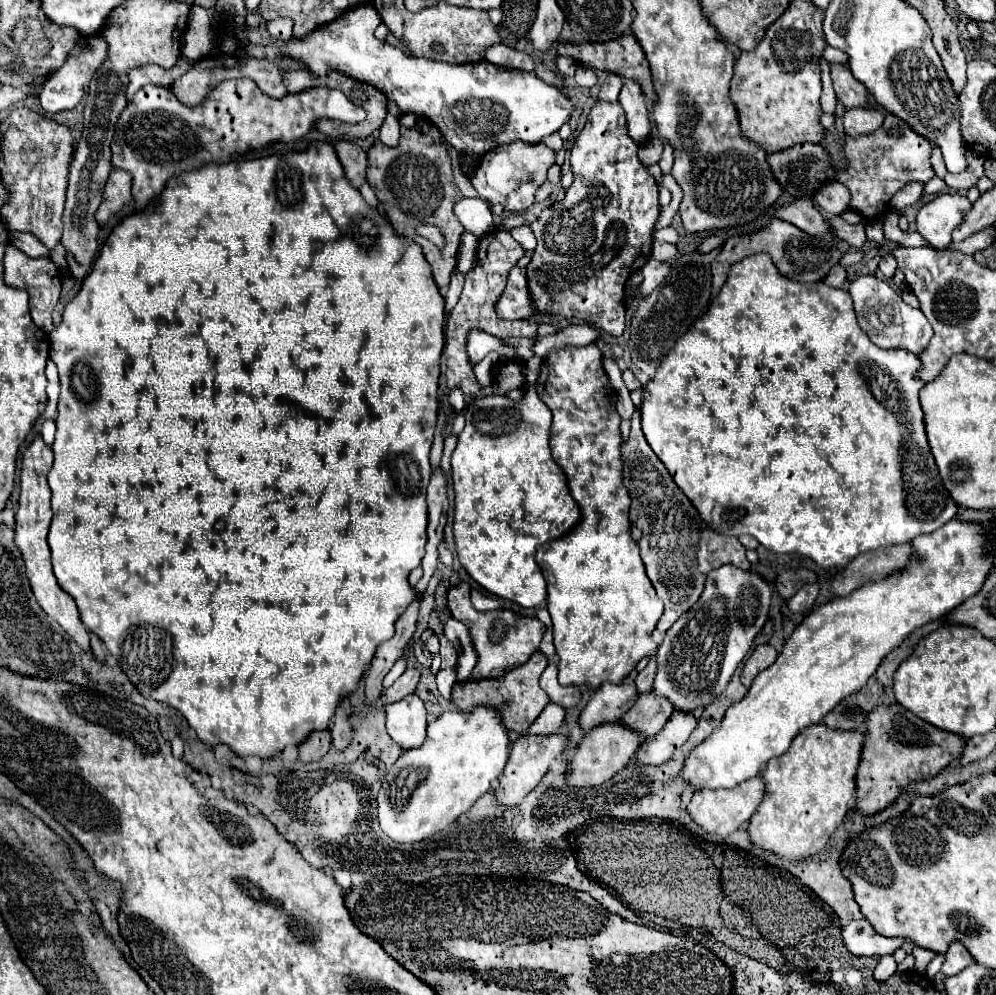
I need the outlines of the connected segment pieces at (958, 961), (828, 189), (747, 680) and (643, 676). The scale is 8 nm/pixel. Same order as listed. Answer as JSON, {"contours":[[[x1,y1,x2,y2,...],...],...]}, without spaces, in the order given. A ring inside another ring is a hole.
{"contours":[[[954,941,954,943,950,943,950,947,948,947,946,961,944,961,944,965,942,965,942,973,944,973,946,977,956,975,956,973,960,973,964,967,968,967,970,963,974,963,972,955,966,951,966,947,964,947,962,943]],[[834,181,826,183,822,191,816,193,816,205,824,209,828,215,842,215,844,211,850,209,850,191,846,185]],[[758,645,758,647,752,651,752,655,748,657,748,661,746,661,744,669,742,669,742,675,740,675,742,683,744,683,746,687,750,687,752,681,754,681,754,677,756,677,760,671,764,671,766,667,770,667,770,665,776,661,776,657,778,657,778,653,776,653,774,647,770,647,770,645]],[[652,657,652,659,650,659,650,663,648,663,648,667,646,667,644,671,640,671,640,673,638,673,638,677,636,677,636,689,638,689,638,693,640,693,640,695,652,689,654,675,656,675,656,657]]]}

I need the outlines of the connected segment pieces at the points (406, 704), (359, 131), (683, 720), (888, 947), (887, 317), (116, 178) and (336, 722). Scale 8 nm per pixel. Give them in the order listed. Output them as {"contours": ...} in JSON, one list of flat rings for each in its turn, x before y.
{"contours":[[[418,695,386,705,386,731,404,749,416,749,426,739,426,707]],[[330,73,328,77,330,77,330,85,334,85,336,79,340,79,340,85,336,85,334,89,340,89,352,103,364,107,366,119,356,125,346,125,346,123,318,125,318,131,322,131,324,135,334,137,334,139,338,139,338,137,362,139,362,137,370,137,374,131,378,131,386,117,386,101,388,101,386,95,368,83,354,81,340,73]],[[676,711,660,733,644,739,644,743,636,751,636,761,640,765,652,765,652,761,666,763,674,755,674,751,686,743,690,733,696,729,696,723,698,719,694,715]],[[866,919,850,921,846,927,842,927,842,937,844,937,844,943,848,945,848,949,858,957,892,955,904,943,904,939,900,939,900,937,878,935]],[[874,275,858,277,850,283,848,287,852,299,854,299,854,309,856,309,856,319,862,331,870,337,874,345,880,349,906,349,914,355,922,353,932,337,932,327,922,315,920,309,914,309,902,301,902,297,884,281,880,281]],[[114,169,108,177,108,183,102,193,102,203,96,211,98,223,108,223,128,201,130,201,132,175,122,169]],[[340,703,336,715,332,717,330,721,330,735,332,735,332,749,336,751,344,751,350,743,352,743,352,725,350,725,350,719,348,719,348,711,344,709,344,705]]]}

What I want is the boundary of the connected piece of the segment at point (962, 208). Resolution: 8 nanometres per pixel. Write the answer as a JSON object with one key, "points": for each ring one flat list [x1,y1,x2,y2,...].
{"points":[[944,193,934,201,920,207,916,217,918,233,934,247,946,249,952,241,952,231,962,223,972,203,966,195,960,193]]}

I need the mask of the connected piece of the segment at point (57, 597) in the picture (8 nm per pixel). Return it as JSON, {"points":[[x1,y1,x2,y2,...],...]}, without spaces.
{"points":[[38,437,26,451,22,459,22,475,20,475,20,499,18,499,18,511,16,511,16,545,22,551,22,559,26,565,26,577,30,579,32,593,38,601,38,605,52,613,52,619,60,623,60,627,82,647,84,653,90,653,90,635,86,627,82,625,76,609,76,601,60,589,56,583,56,577,52,573,50,565,50,549,46,543,48,527,52,521,52,509,50,509,50,487,48,487,48,471,52,467,52,451,44,445,42,437]]}

